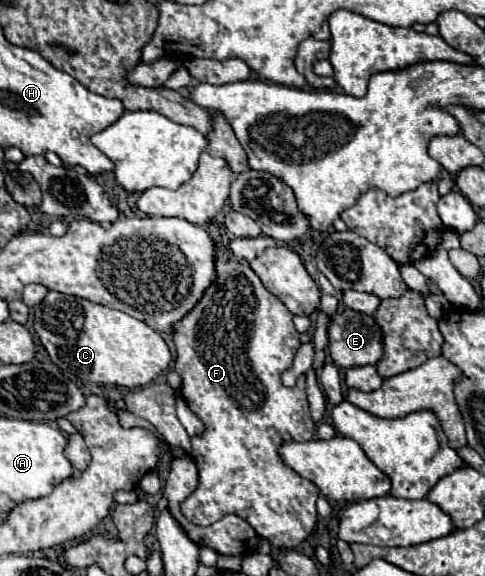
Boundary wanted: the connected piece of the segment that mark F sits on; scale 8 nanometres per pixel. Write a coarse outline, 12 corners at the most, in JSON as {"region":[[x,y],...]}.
{"region":[[245,260],[173,326],[197,526],[275,548],[319,488],[279,456],[315,436],[293,314]]}

